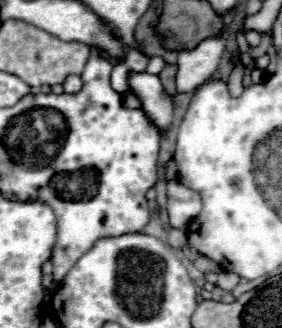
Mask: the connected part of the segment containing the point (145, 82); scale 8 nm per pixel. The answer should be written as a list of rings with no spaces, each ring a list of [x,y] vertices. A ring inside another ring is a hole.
[[[146,72],[132,74],[130,88],[142,100],[142,110],[146,110],[160,132],[166,132],[172,120],[172,98],[164,92],[160,78]]]

